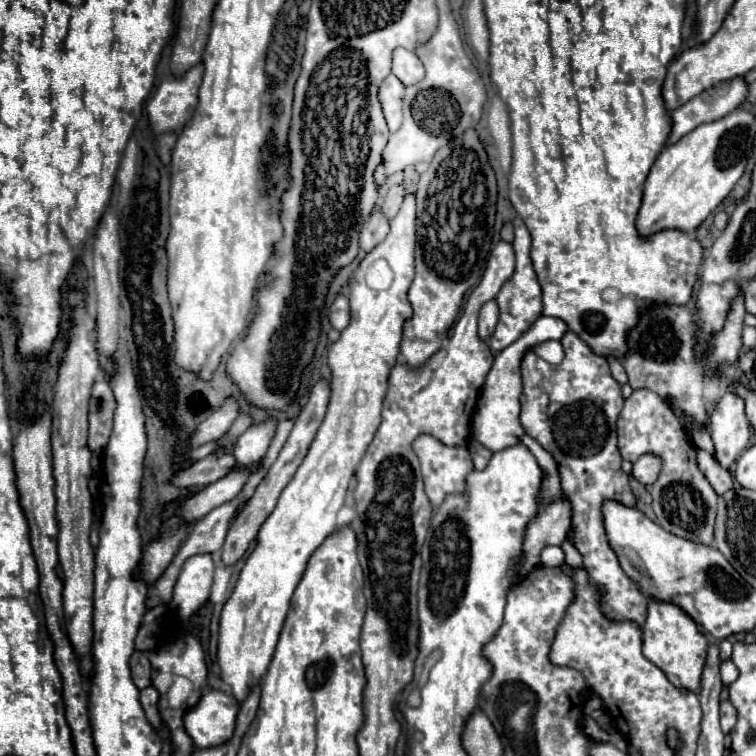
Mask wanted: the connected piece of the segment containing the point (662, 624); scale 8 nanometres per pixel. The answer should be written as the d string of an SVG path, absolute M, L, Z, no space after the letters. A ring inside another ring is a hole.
M648 603L648 619L642 627L642 653L650 659L664 675L682 691L700 695L702 691L702 673L706 669L708 657L708 641L706 635L700 633L690 617L670 603Z

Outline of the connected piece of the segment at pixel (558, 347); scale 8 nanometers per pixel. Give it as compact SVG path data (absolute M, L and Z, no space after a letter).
M546 341L546 343L540 343L538 347L532 349L536 355L540 355L542 359L550 361L550 363L560 363L564 359L564 349L562 349L562 343L560 341Z

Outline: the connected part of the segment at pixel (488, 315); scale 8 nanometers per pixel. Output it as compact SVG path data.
M488 301L482 305L480 309L480 317L478 317L478 333L480 337L486 341L492 333L494 333L494 327L498 323L498 305L496 301Z

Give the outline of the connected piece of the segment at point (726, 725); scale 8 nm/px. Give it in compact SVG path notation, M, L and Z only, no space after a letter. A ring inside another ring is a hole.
M724 701L724 703L720 705L720 725L722 725L722 733L724 733L724 735L728 735L728 733L730 733L730 729L734 727L734 723L736 723L734 709L730 707L730 703L728 703L728 701Z

